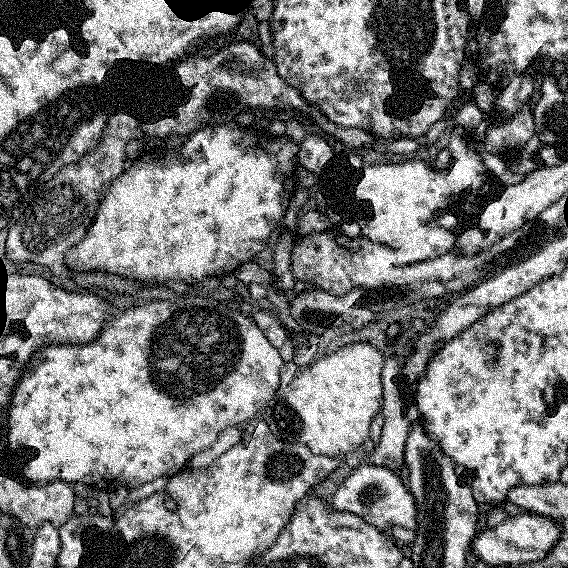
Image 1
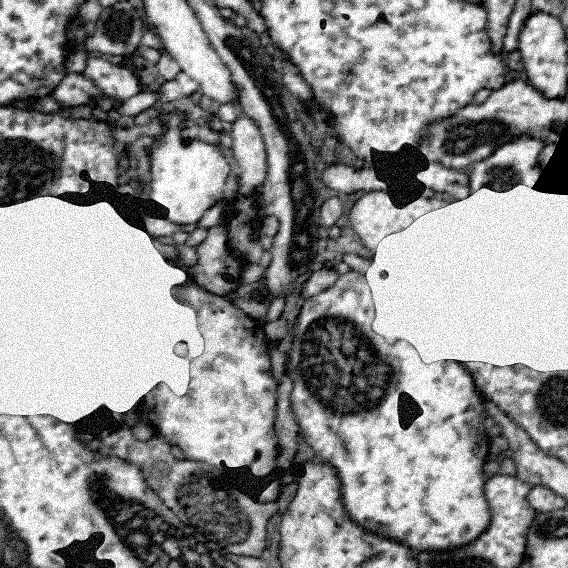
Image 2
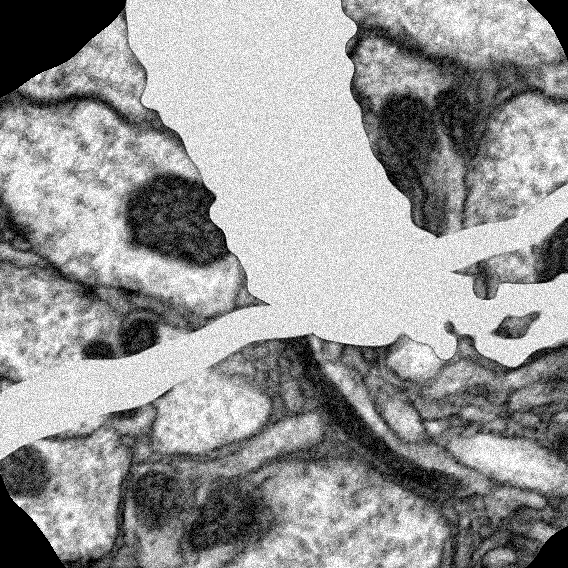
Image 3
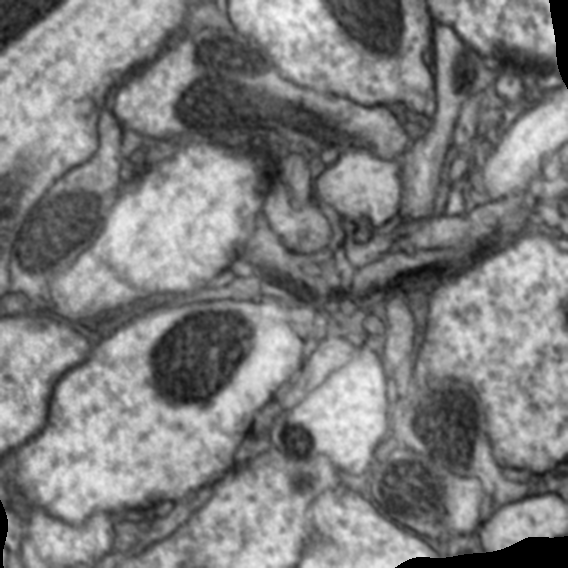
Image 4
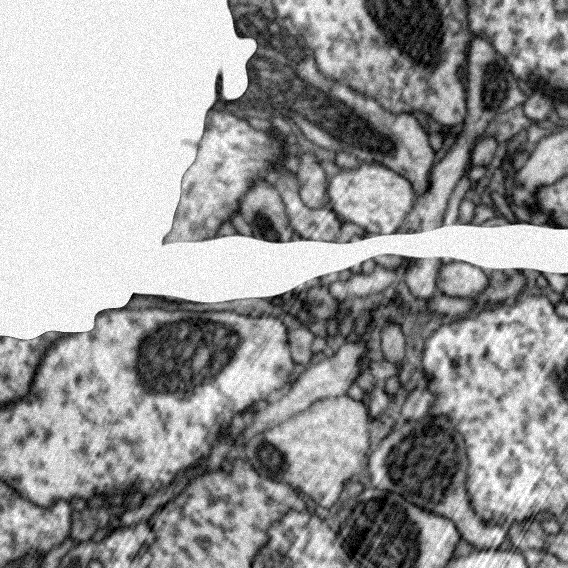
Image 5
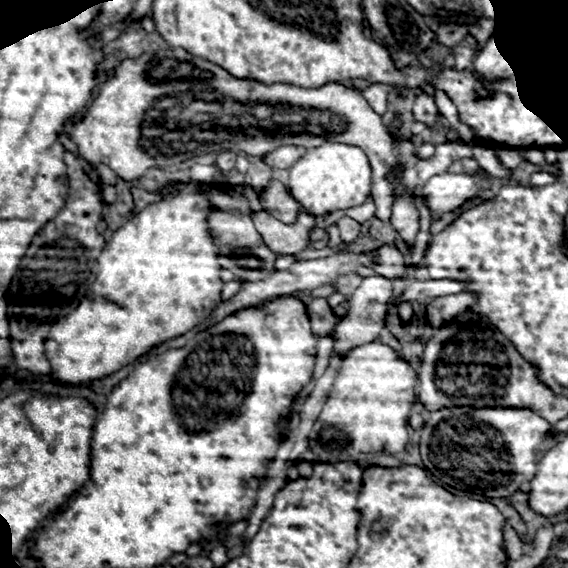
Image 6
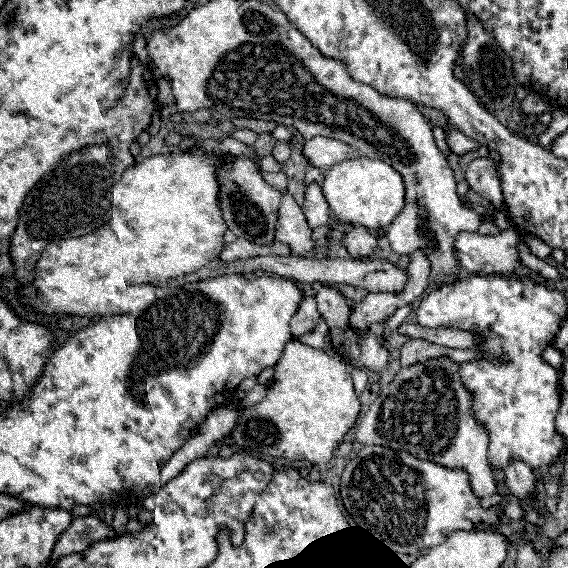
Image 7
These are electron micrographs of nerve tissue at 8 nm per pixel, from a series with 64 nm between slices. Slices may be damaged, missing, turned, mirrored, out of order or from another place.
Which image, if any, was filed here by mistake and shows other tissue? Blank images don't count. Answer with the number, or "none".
none

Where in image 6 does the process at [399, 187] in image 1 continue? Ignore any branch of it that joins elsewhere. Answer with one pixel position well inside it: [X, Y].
[330, 177]

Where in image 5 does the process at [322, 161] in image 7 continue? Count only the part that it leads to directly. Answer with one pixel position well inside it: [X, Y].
[345, 160]

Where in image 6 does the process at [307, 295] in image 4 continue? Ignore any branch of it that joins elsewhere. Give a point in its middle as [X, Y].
[242, 250]

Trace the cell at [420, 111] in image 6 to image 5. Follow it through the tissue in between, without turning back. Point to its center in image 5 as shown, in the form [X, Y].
[483, 155]

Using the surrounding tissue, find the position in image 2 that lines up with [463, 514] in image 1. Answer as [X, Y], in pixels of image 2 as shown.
[517, 101]

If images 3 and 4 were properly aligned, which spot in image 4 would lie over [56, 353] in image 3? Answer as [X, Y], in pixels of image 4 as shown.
[285, 520]

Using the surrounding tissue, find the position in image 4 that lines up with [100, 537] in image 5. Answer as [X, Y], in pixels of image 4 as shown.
[140, 550]

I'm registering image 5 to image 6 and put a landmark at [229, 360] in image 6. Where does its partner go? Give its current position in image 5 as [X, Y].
[203, 344]

